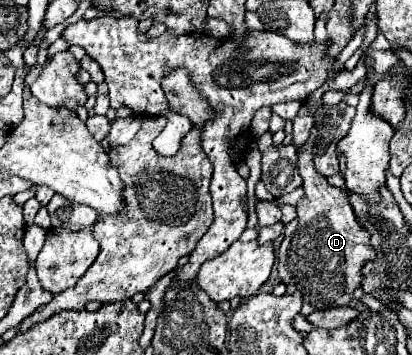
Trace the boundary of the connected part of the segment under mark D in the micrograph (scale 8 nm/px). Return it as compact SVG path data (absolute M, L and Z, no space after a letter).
M313 127L312 138L299 151L299 173L303 177L305 197L297 203L299 227L291 237L281 241L277 273L285 285L295 285L303 293L305 303L325 311L333 307L347 307L351 303L355 289L361 287L361 277L365 277L365 263L373 261L377 253L371 247L371 235L355 217L349 195L339 187L331 187L327 179L315 171L313 138L316 131Z

